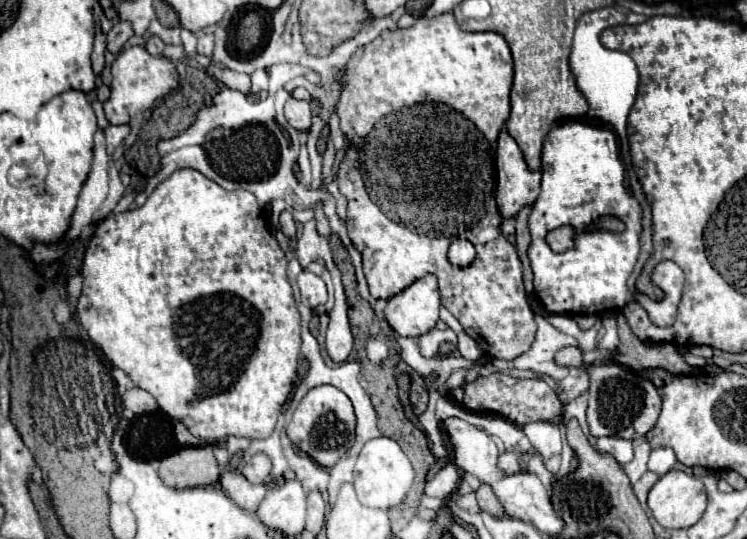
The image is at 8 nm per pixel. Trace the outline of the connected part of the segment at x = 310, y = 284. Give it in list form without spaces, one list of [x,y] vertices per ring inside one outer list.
[[[302,271],[298,275],[298,287],[300,287],[300,295],[302,295],[302,303],[306,307],[318,307],[318,305],[324,305],[326,299],[328,299],[328,291],[326,291],[326,285],[322,281],[322,277],[310,273],[310,271]]]

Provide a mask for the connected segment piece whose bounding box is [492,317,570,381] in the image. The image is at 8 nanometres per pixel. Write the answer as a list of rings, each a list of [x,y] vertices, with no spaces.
[[[536,317],[536,321],[538,321],[536,339],[534,339],[532,347],[524,355],[516,357],[512,361],[498,361],[498,359],[494,359],[492,363],[494,363],[494,367],[498,371],[506,371],[506,369],[530,369],[530,371],[536,371],[536,373],[542,373],[542,375],[550,375],[556,381],[562,381],[568,371],[554,363],[554,353],[558,349],[570,345],[570,337],[560,333],[560,331],[556,331],[542,317]]]

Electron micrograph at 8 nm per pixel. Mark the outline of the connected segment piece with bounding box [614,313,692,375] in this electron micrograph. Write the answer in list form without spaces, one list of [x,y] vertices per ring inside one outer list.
[[[620,313],[616,317],[618,329],[622,329],[622,341],[620,341],[620,349],[614,351],[614,359],[621,365],[628,365],[636,371],[640,369],[666,369],[674,375],[680,373],[690,373],[692,367],[684,363],[684,359],[680,359],[680,351],[678,347],[670,345],[670,343],[660,343],[660,345],[646,345],[644,341],[640,341],[630,325],[626,323],[626,317]]]

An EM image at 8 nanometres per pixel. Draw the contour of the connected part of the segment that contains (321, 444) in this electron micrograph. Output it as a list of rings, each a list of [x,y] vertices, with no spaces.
[[[320,385],[304,395],[304,399],[300,401],[300,405],[292,415],[292,421],[286,427],[286,435],[300,451],[310,455],[322,467],[330,469],[352,447],[354,427],[356,427],[356,417],[350,399],[336,387]]]

